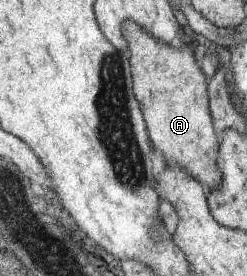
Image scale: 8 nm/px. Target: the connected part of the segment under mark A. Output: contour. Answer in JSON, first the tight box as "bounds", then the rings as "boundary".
{"bounds":[122,19,223,190],"boundary":[[[128,19],[122,25],[125,44],[131,55],[131,67],[134,69],[135,91],[138,93],[138,101],[142,101],[142,111],[146,113],[146,123],[148,123],[149,136],[154,143],[153,147],[162,152],[166,163],[170,163],[172,167],[186,169],[207,190],[221,187],[223,174],[218,165],[221,142],[210,111],[210,79],[200,68],[200,51],[193,45],[181,44],[180,41],[178,44],[166,43],[156,35],[150,35],[134,19]]]}

